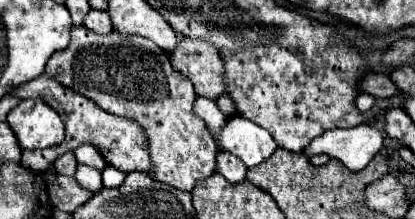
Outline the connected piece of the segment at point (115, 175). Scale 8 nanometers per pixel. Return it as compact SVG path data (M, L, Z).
M106 166L106 168L102 170L102 180L104 180L104 186L106 186L106 188L116 188L116 186L120 186L120 184L124 182L124 178L126 178L126 172L120 172L118 168Z

